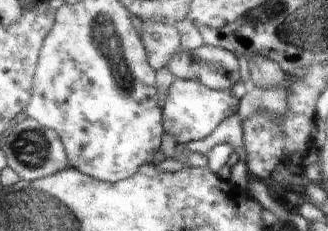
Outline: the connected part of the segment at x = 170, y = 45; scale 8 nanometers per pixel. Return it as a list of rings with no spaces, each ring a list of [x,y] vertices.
[[[143,22],[141,40],[150,66],[160,70],[168,66],[168,60],[182,50],[180,34],[176,27],[163,22]]]

